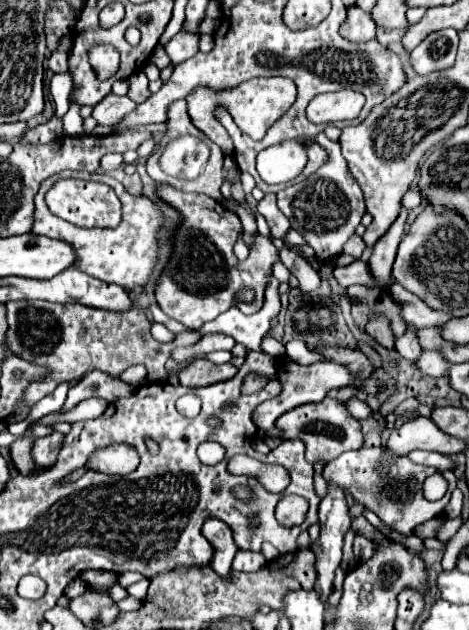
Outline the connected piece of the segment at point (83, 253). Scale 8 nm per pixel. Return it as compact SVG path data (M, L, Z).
M62 173L62 175L54 175L50 179L46 179L34 199L36 203L36 213L34 213L34 233L36 235L46 235L46 237L52 237L52 239L62 239L62 241L68 241L74 249L76 249L76 255L78 255L78 263L76 267L96 279L102 279L102 281L108 281L108 283L116 283L116 285L122 285L126 289L136 289L136 287L144 287L148 277L152 275L156 263L158 263L158 251L160 251L160 245L158 245L158 235L160 235L160 229L164 225L164 217L158 209L158 205L154 201L150 201L148 197L134 197L130 195L122 183L118 183L114 177L110 175L104 175L104 173L80 173L80 179L90 179L90 181L102 181L102 183L108 183L118 199L122 201L122 209L124 209L124 219L120 223L120 227L116 229L86 229L86 227L76 227L56 215L52 215L44 203L44 193L50 189L50 185L56 181L56 179L62 179L62 177L74 177L74 173Z

